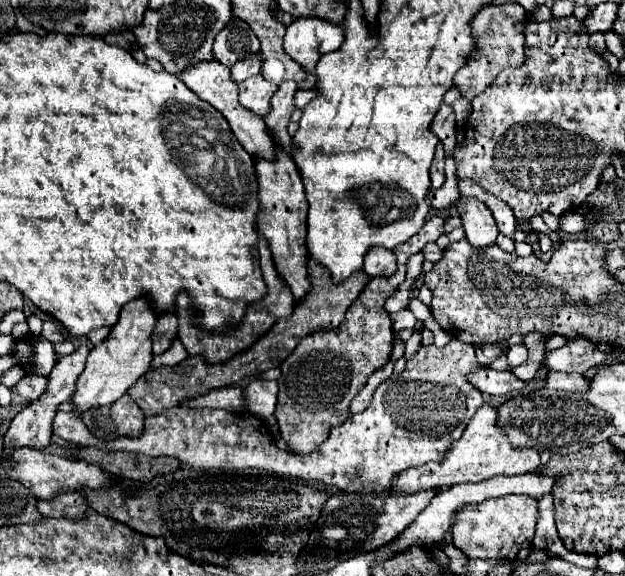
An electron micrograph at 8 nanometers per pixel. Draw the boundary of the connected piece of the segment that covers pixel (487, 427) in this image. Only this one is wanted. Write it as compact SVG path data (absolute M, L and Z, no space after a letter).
M483 403L479 411L473 415L467 429L463 431L463 437L455 443L455 447L451 447L447 459L443 459L443 463L425 463L421 467L403 471L403 475L395 479L395 487L389 493L415 493L415 491L427 491L437 487L445 489L457 483L485 481L495 475L531 473L537 467L539 467L539 451L533 451L529 447L515 447L507 439L507 433L497 425L497 409Z

